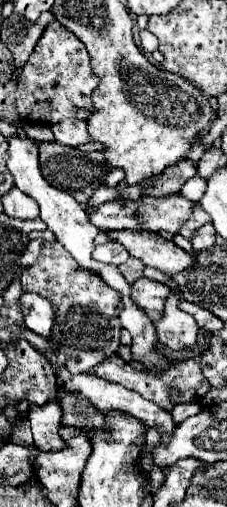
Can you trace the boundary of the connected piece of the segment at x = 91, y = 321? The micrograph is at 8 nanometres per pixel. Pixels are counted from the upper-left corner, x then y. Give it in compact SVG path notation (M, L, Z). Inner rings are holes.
M31 240L21 270L21 286L23 292L35 292L49 298L55 306L57 318L49 340L59 346L57 354L47 354L47 358L55 364L65 364L69 372L91 372L101 360L115 354L119 342L119 312L121 312L121 294L109 288L97 274L81 270L79 264L61 248L61 244ZM83 308L83 310L71 310Z

